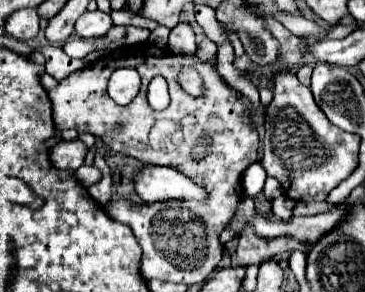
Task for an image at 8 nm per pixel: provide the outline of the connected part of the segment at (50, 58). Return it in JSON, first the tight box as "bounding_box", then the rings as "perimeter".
{"bounding_box":[33,44,85,80],"perimeter":[[[47,44],[47,46],[37,46],[33,48],[33,52],[41,52],[45,56],[45,64],[47,64],[47,74],[51,74],[55,80],[63,80],[65,76],[69,76],[71,72],[79,70],[85,66],[85,62],[81,60],[73,60],[69,58],[63,48],[55,46],[55,44]]]}

